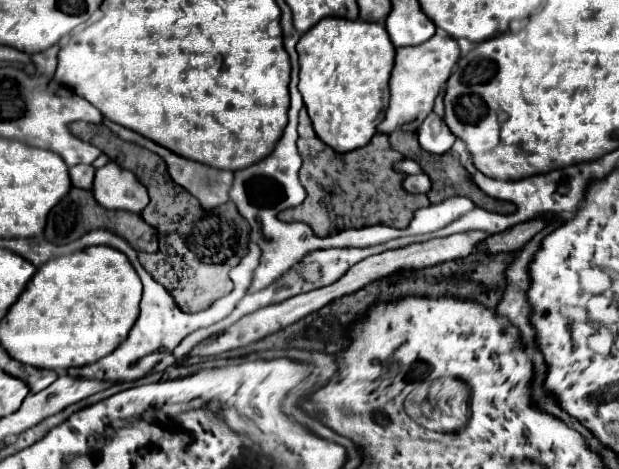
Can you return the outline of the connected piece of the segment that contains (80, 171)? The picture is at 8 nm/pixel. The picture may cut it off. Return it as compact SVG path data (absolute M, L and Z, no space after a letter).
M74 165L74 167L70 167L70 179L72 179L74 187L92 189L94 167L92 165Z

